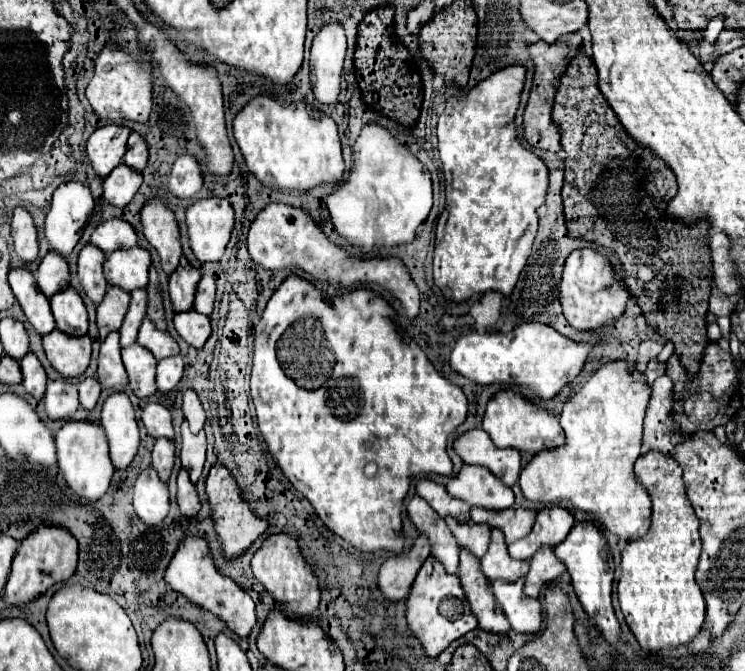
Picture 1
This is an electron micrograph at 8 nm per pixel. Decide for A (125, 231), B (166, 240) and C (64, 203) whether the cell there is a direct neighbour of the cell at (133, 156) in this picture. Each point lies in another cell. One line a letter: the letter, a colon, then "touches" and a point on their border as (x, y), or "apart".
A: apart
B: apart
C: apart

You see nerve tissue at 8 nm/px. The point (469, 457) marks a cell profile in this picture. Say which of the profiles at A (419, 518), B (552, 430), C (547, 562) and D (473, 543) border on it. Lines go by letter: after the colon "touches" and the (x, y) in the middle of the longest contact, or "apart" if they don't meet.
A: apart
B: touches (496, 445)
C: apart
D: apart

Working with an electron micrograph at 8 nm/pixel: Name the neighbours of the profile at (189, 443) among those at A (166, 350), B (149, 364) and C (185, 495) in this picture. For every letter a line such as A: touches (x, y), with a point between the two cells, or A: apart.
A: apart
B: apart
C: touches (188, 475)

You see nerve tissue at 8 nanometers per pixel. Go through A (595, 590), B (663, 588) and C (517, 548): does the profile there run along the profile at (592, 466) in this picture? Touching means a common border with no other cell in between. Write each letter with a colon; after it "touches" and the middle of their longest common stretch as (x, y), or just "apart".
A: touches (596, 524)
B: touches (649, 499)
C: touches (556, 504)

